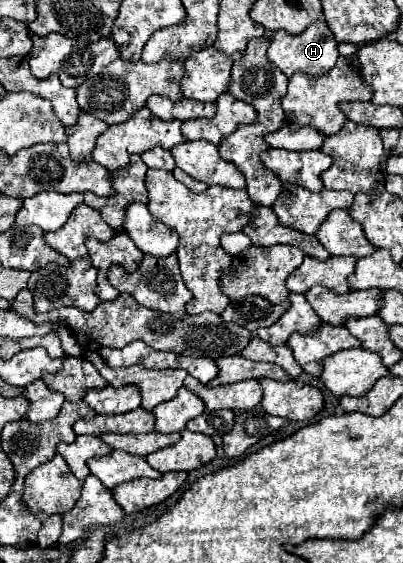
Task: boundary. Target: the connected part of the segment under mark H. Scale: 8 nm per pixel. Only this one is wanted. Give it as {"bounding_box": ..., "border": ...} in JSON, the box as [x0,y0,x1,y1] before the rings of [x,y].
{"bounding_box":[268,21,338,77],"border":[[[316,21],[314,25],[310,25],[300,35],[290,35],[286,31],[276,31],[276,35],[272,37],[270,47],[268,47],[268,59],[274,65],[278,65],[278,69],[286,77],[290,77],[294,73],[306,73],[306,75],[320,77],[336,65],[336,61],[338,61],[338,43],[334,41],[330,29],[326,27],[326,21]]]}

